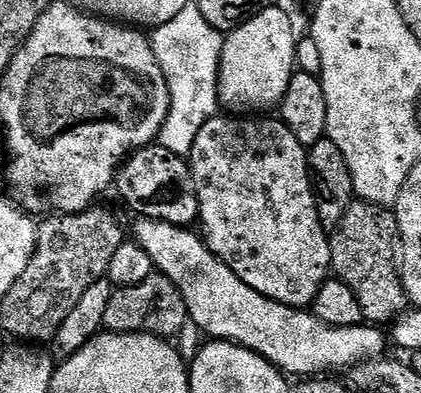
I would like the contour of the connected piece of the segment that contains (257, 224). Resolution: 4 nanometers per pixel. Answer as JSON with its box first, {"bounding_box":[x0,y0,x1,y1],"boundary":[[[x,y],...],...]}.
{"bounding_box":[190,116,332,308],"boundary":[[[217,116],[206,124],[202,124],[202,132],[198,132],[198,140],[194,140],[190,165],[200,205],[198,226],[201,226],[199,229],[202,231],[208,251],[218,260],[222,260],[222,264],[226,264],[226,268],[230,268],[230,272],[234,272],[234,276],[238,276],[238,280],[242,280],[242,284],[250,284],[250,288],[254,288],[254,292],[262,292],[262,296],[266,296],[278,304],[297,308],[311,307],[320,289],[325,282],[329,281],[332,274],[332,243],[329,231],[325,230],[318,216],[316,191],[312,189],[312,174],[308,170],[308,151],[298,140],[298,136],[294,136],[294,132],[290,132],[287,124],[276,116]]]}

